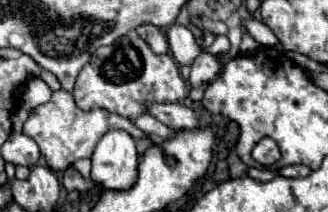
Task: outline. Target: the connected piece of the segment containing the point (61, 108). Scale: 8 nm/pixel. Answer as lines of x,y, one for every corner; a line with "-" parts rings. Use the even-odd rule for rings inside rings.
65,90
53,92
51,100
41,104
41,106
37,106
29,114
29,118
25,120
25,126
23,126
23,134
37,142
43,158
47,160
49,168
55,170
55,172
57,170
65,170
67,166
71,166
79,158
91,158
97,142
109,130
125,130
133,138
145,136
139,128
135,128
135,124
129,118
105,112
103,108
95,108
95,110
83,112
81,108
77,108
77,104
73,100
73,94
65,92

